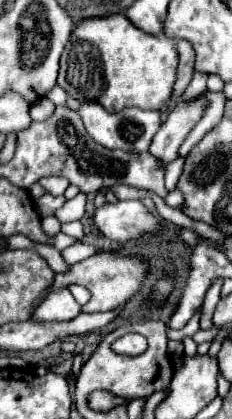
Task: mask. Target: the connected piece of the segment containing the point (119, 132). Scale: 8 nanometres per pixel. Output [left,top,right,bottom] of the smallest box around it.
[78,103,162,153]

